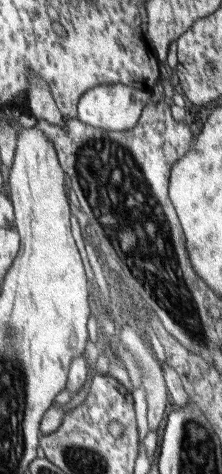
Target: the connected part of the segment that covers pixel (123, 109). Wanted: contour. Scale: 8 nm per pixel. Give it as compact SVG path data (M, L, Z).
M99 84L83 92L77 100L77 120L103 132L125 132L133 128L141 116L141 110L147 106L151 94L145 90L131 88L127 84Z

